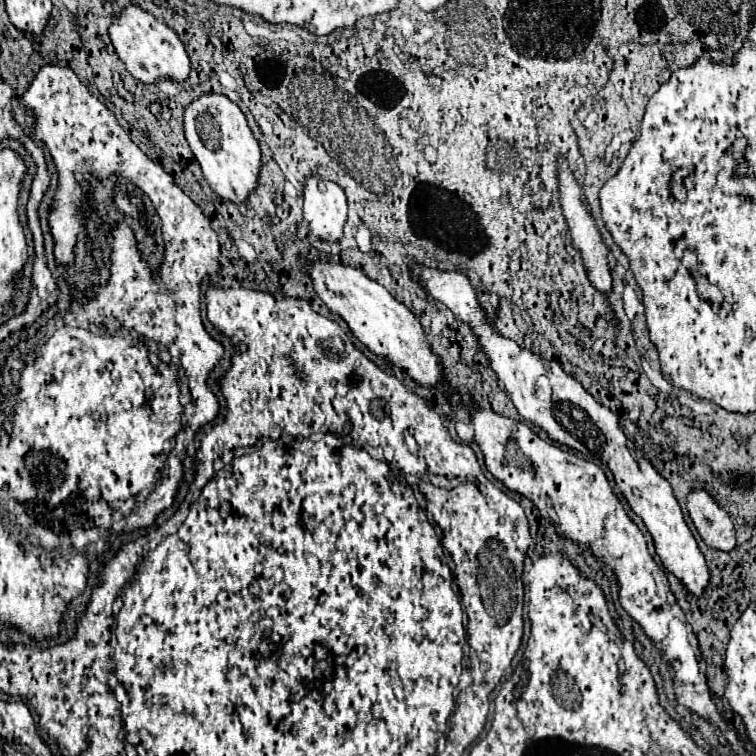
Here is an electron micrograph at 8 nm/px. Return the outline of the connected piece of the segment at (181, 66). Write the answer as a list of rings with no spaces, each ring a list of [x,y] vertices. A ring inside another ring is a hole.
[[[126,5],[110,25],[110,39],[124,61],[130,75],[134,75],[142,83],[154,83],[160,77],[168,77],[174,81],[184,81],[190,73],[190,59],[184,51],[180,37],[166,23],[158,21],[152,13],[146,13],[138,5]]]

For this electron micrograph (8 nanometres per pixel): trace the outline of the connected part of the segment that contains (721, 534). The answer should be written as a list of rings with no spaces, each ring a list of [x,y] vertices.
[[[690,491],[686,505],[696,531],[708,547],[714,547],[718,551],[734,549],[736,535],[732,519],[706,491]]]

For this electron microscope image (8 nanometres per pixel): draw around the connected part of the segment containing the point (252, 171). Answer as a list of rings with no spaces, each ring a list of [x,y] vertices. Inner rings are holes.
[[[204,93],[186,105],[184,133],[188,145],[198,159],[206,183],[224,199],[242,203],[258,183],[260,171],[260,147],[254,139],[244,113],[226,95]]]

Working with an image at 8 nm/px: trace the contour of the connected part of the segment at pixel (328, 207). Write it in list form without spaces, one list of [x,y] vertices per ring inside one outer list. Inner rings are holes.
[[[318,175],[304,179],[304,219],[314,237],[338,241],[342,237],[346,213],[346,195],[338,183]]]

